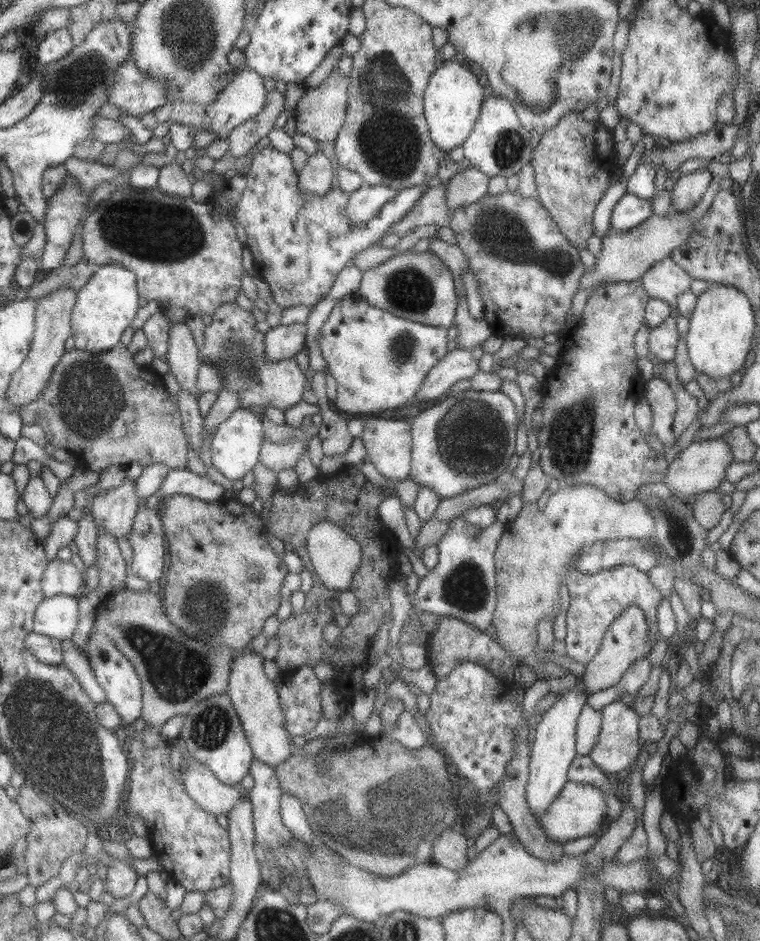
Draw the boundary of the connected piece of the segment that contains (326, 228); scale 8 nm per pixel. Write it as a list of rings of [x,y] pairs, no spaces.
[[[272,144],[255,156],[246,177],[247,187],[235,214],[247,231],[248,247],[255,257],[258,276],[272,288],[273,298],[285,307],[317,307],[335,288],[340,273],[352,266],[354,259],[364,250],[380,244],[432,186],[432,182],[428,182],[404,189],[371,221],[353,225],[347,211],[351,194],[333,186],[321,197],[305,195],[292,156],[280,152]]]

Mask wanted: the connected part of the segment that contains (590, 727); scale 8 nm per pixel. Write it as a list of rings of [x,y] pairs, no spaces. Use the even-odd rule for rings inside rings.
[[[586,704],[582,707],[576,727],[576,754],[584,756],[590,754],[596,744],[601,731],[602,715]]]

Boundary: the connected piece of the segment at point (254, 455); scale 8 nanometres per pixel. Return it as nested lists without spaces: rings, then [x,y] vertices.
[[[240,408],[226,422],[220,425],[212,439],[214,467],[227,479],[232,481],[244,480],[248,474],[255,471],[261,463],[264,438],[264,424],[262,415],[252,410]]]

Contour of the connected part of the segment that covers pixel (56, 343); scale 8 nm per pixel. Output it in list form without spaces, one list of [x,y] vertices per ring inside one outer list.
[[[62,286],[39,299],[35,337],[30,353],[25,363],[14,373],[8,391],[11,403],[19,406],[20,410],[23,406],[32,405],[41,396],[55,373],[55,368],[68,352],[66,342],[73,337],[73,313],[78,301],[79,292],[72,286]]]

